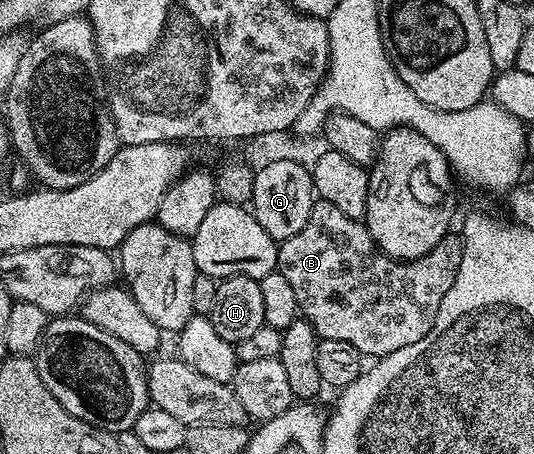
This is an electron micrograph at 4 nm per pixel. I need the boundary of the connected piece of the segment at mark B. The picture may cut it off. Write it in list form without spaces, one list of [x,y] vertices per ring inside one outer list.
[[[316,199],[309,210],[309,222],[279,244],[277,270],[292,284],[302,319],[311,323],[320,340],[333,338],[336,342],[349,342],[349,346],[357,346],[364,357],[378,358],[401,350],[401,346],[413,346],[413,342],[421,342],[421,338],[429,334],[437,310],[441,310],[441,298],[449,294],[449,286],[453,286],[453,278],[457,278],[462,257],[463,240],[448,234],[421,258],[390,260],[375,247],[375,240],[363,220],[349,218],[349,214],[341,214],[337,206]]]

